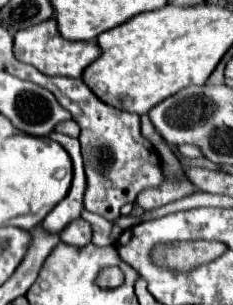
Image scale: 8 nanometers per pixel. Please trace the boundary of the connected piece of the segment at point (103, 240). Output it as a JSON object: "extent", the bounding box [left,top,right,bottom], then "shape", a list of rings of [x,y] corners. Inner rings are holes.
{"extent":[81,212,113,246],"shape":[[[83,212],[81,216],[83,220],[87,220],[93,228],[93,244],[96,246],[109,246],[113,244],[113,238],[111,238],[111,228],[113,224],[109,220],[105,220],[103,216],[97,216],[97,214],[91,214],[91,212]]]}

